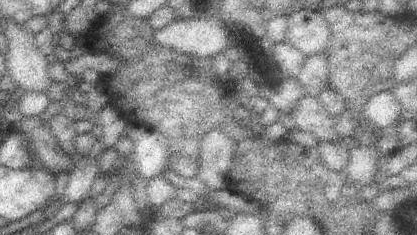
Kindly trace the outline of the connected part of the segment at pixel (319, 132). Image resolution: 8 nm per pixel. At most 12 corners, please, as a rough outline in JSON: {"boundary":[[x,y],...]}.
{"boundary":[[302,95],[289,114],[299,131],[334,142],[335,118],[317,97]]}

